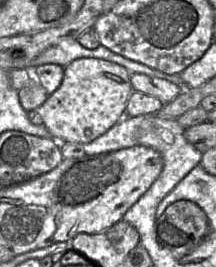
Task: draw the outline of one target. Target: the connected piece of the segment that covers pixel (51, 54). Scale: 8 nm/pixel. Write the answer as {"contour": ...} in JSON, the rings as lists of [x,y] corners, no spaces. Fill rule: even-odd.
{"contour":[[[64,39],[58,44],[43,51],[34,60],[34,68],[44,64],[57,64],[66,67],[72,61],[80,58],[98,58],[107,60],[123,66],[130,72],[130,74],[145,74],[151,77],[168,80],[178,86],[183,86],[179,74],[169,75],[163,73],[116,54],[101,44],[95,49],[87,49],[83,47],[77,39]]]}

